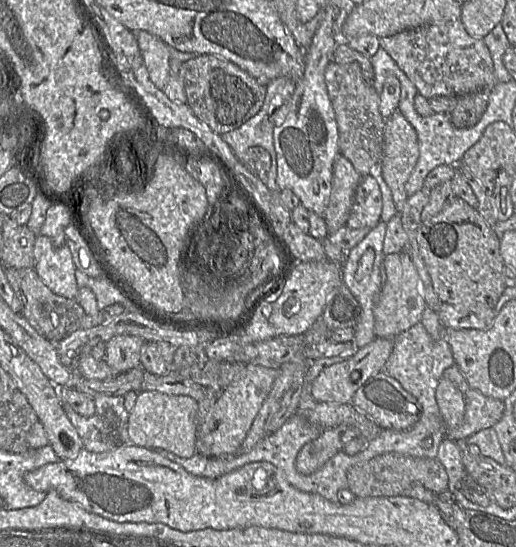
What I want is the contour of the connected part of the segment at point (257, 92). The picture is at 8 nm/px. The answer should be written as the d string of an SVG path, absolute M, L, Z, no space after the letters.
M197 55L180 65L178 75L184 84L186 104L219 135L239 128L255 116L265 100L267 85L221 56Z

